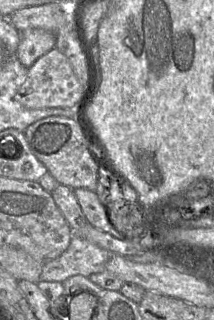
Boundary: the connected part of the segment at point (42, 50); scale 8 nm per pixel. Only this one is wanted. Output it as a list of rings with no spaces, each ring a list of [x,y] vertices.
[[[35,28],[21,31],[17,49],[18,59],[29,69],[41,56],[56,47],[55,33]]]

